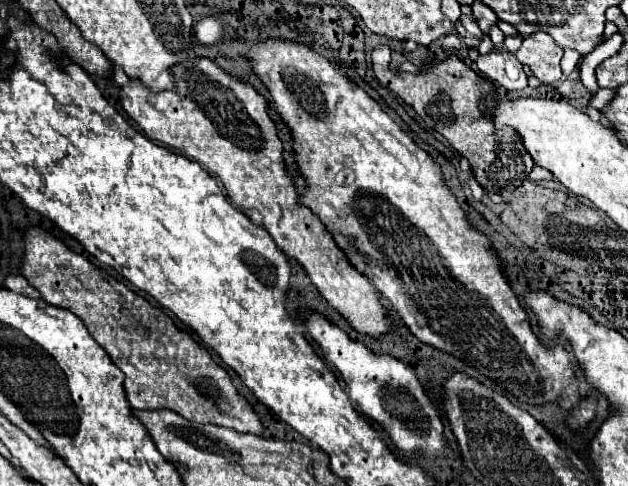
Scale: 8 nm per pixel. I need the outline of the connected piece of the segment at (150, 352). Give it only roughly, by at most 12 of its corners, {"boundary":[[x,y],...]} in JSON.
{"boundary":[[42,227],[20,275],[84,321],[134,409],[262,435],[228,371]]}

